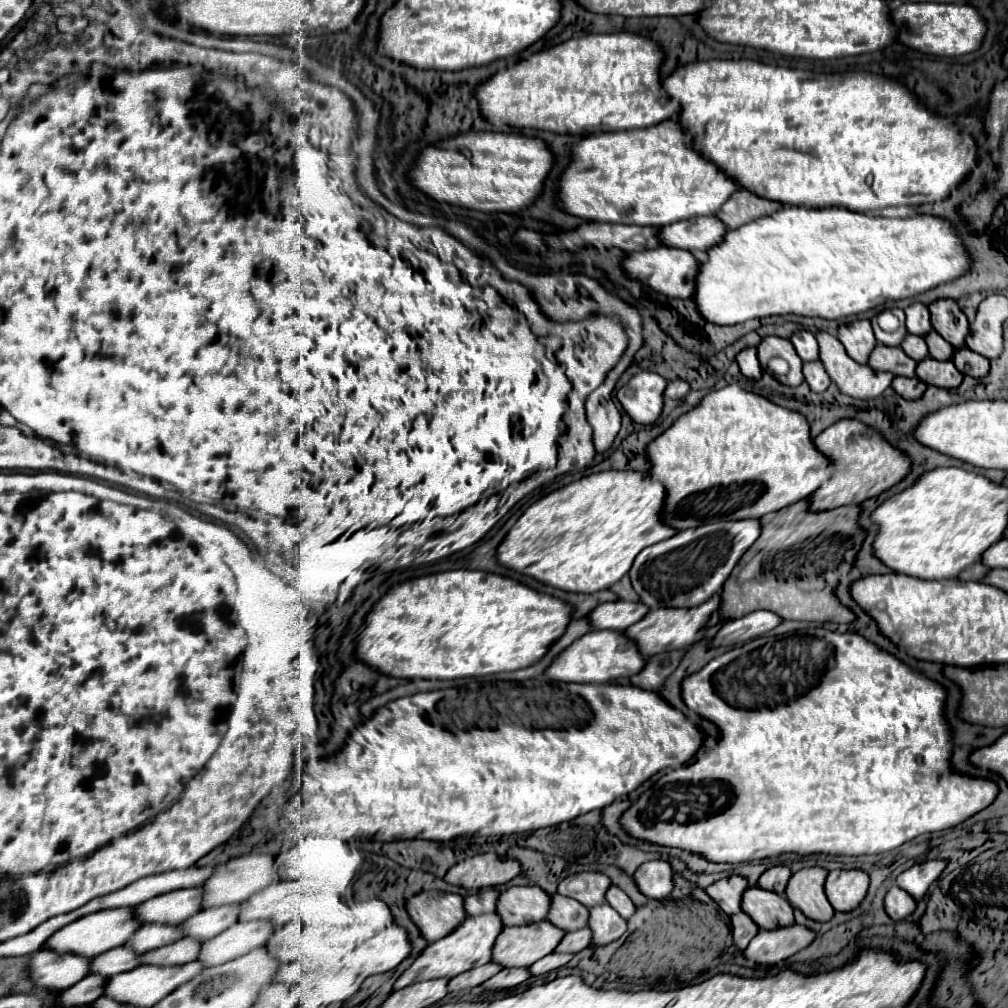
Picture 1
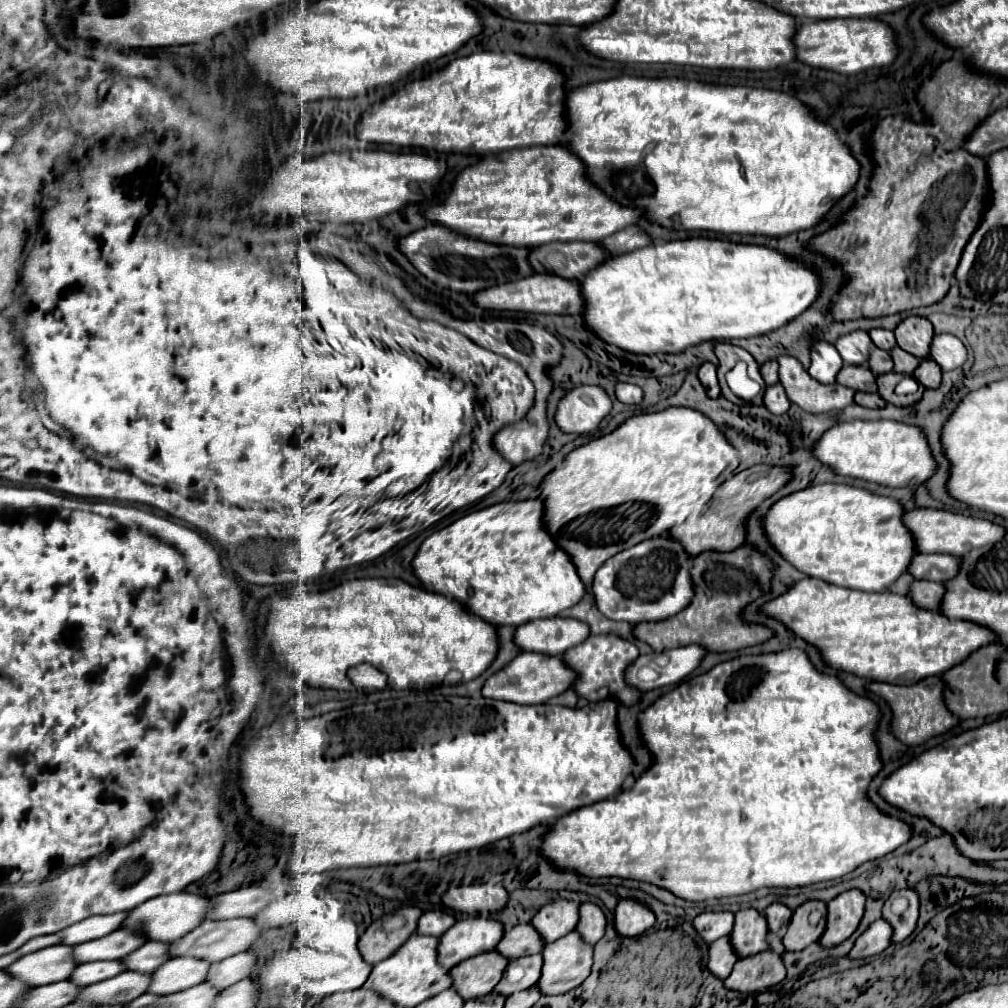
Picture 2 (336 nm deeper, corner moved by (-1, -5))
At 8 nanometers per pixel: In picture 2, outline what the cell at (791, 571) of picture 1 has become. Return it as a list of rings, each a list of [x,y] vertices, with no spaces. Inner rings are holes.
[[[741,546],[723,554],[703,552],[691,562],[691,582],[695,590],[691,604],[663,622],[641,622],[633,626],[633,636],[641,642],[647,642],[653,650],[659,648],[657,652],[689,644],[699,644],[707,652],[733,652],[761,644],[771,638],[773,632],[765,626],[743,624],[739,614],[745,604],[769,590],[769,580],[771,562],[751,546]]]

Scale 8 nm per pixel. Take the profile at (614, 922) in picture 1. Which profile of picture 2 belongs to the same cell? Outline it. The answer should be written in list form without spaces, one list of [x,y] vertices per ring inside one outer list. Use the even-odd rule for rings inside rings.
[[[577,932],[559,938],[543,948],[543,968],[537,982],[543,996],[565,994],[591,974],[593,948],[587,946]]]

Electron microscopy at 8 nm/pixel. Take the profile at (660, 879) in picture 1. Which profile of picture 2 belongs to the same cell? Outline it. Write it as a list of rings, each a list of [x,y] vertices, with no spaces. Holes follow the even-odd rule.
[[[621,900],[615,908],[615,932],[623,938],[635,938],[655,924],[651,908],[635,900]]]

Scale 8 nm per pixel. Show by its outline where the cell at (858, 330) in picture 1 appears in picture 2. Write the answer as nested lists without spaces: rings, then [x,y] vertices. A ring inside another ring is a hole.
[[[813,342],[811,346],[811,364],[807,368],[807,374],[815,378],[821,384],[833,384],[835,374],[841,370],[843,362],[839,354],[835,354],[835,346],[829,342]]]

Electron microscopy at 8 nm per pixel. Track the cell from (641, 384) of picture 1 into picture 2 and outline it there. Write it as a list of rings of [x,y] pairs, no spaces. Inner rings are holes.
[[[575,386],[557,404],[553,424],[561,432],[587,434],[609,414],[615,400],[599,386]]]

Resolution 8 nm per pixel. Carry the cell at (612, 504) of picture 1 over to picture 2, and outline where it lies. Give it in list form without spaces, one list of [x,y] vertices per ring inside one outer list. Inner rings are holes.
[[[541,500],[499,502],[451,522],[421,542],[411,568],[425,590],[461,602],[467,612],[493,626],[553,618],[585,596],[573,562],[555,548],[543,526]]]

